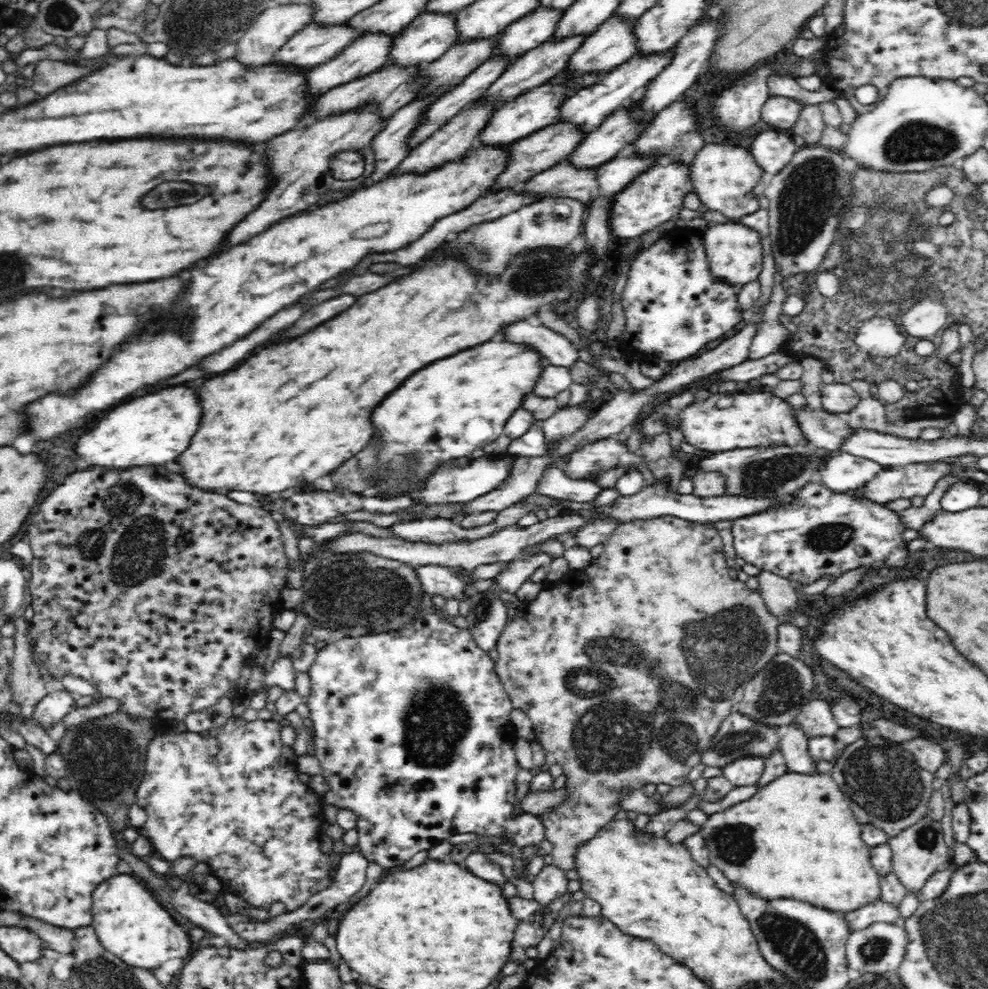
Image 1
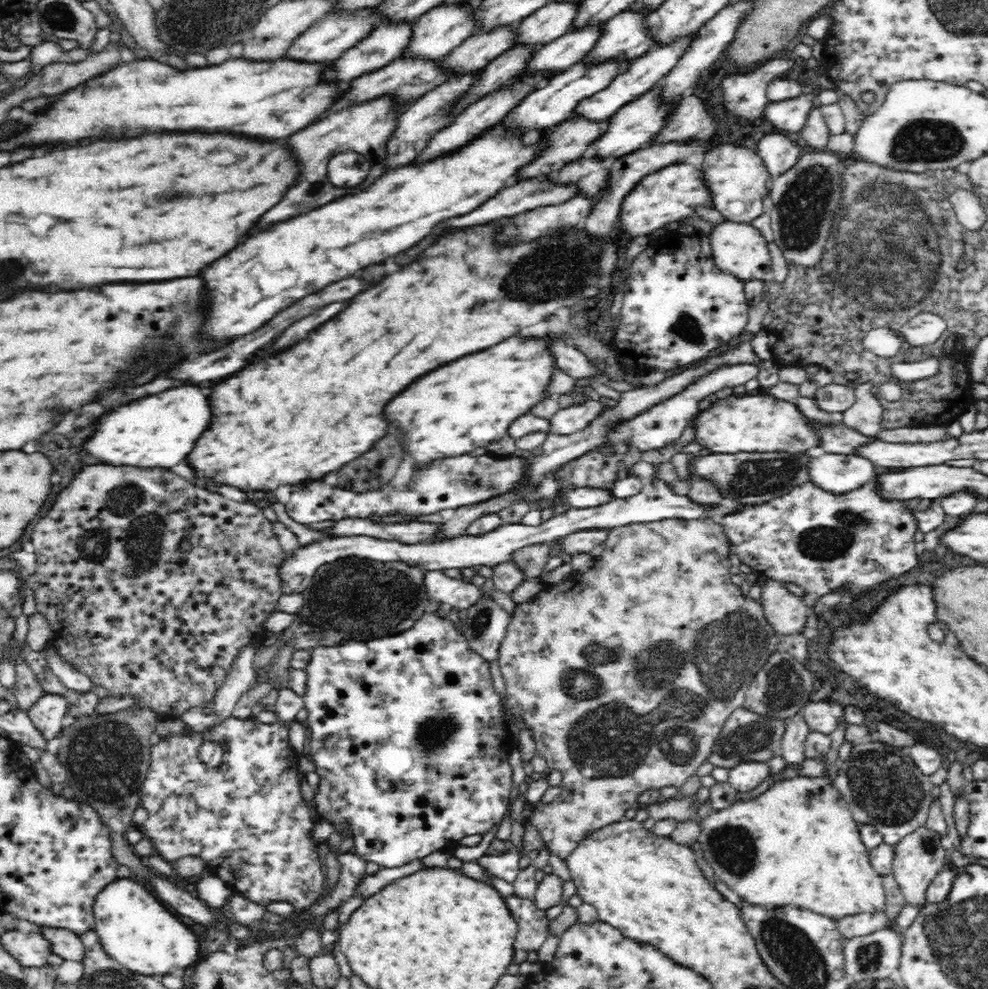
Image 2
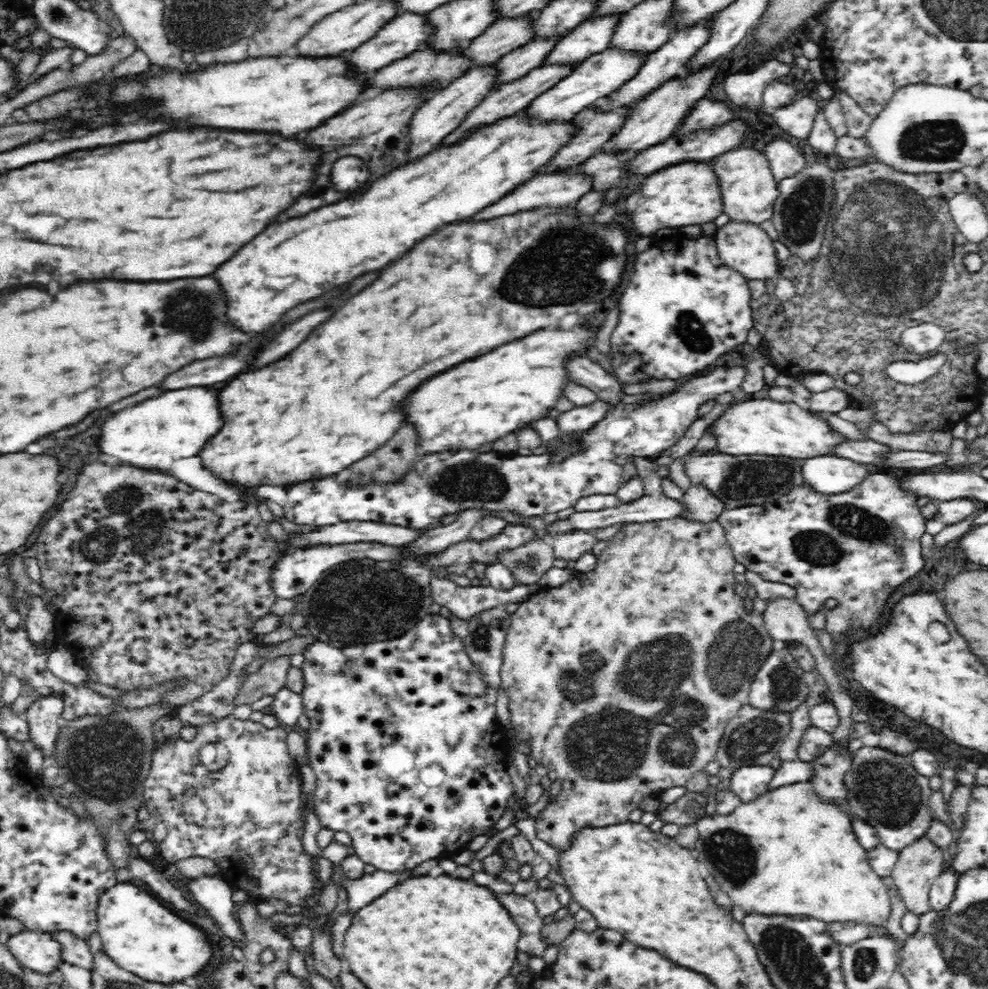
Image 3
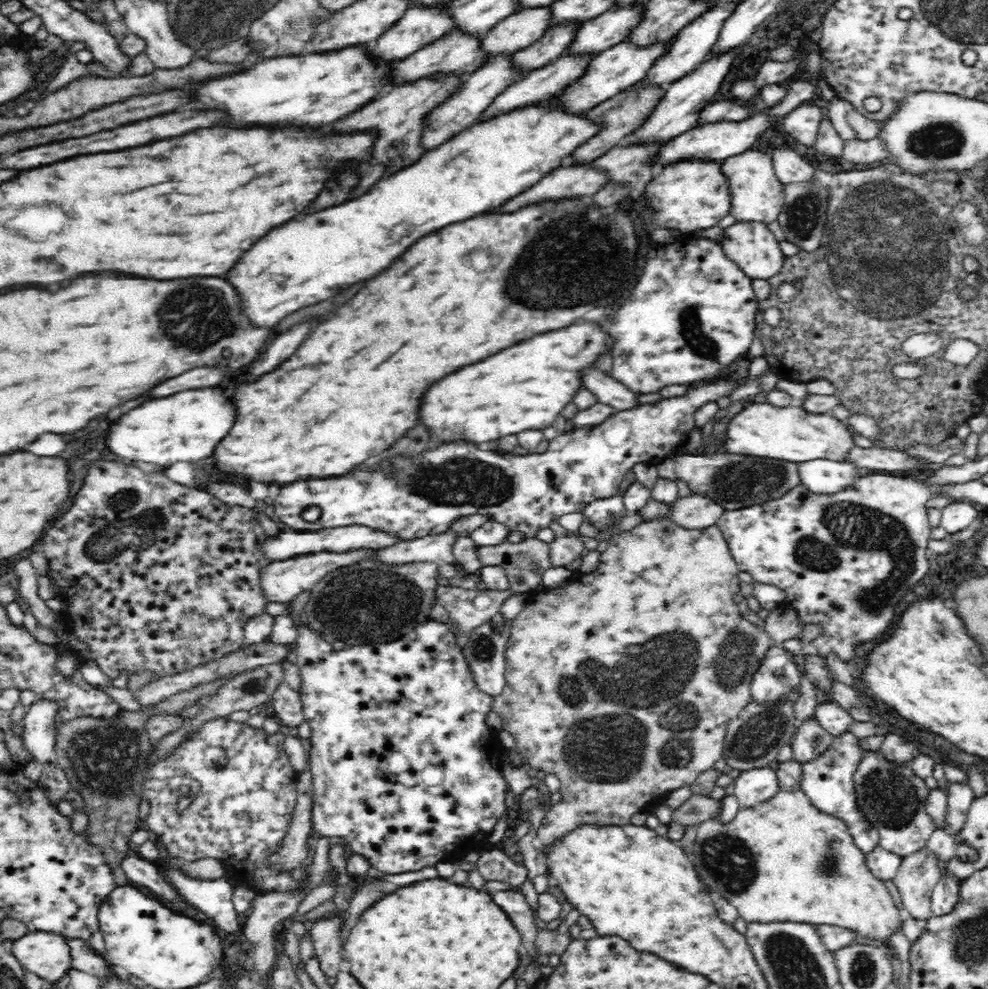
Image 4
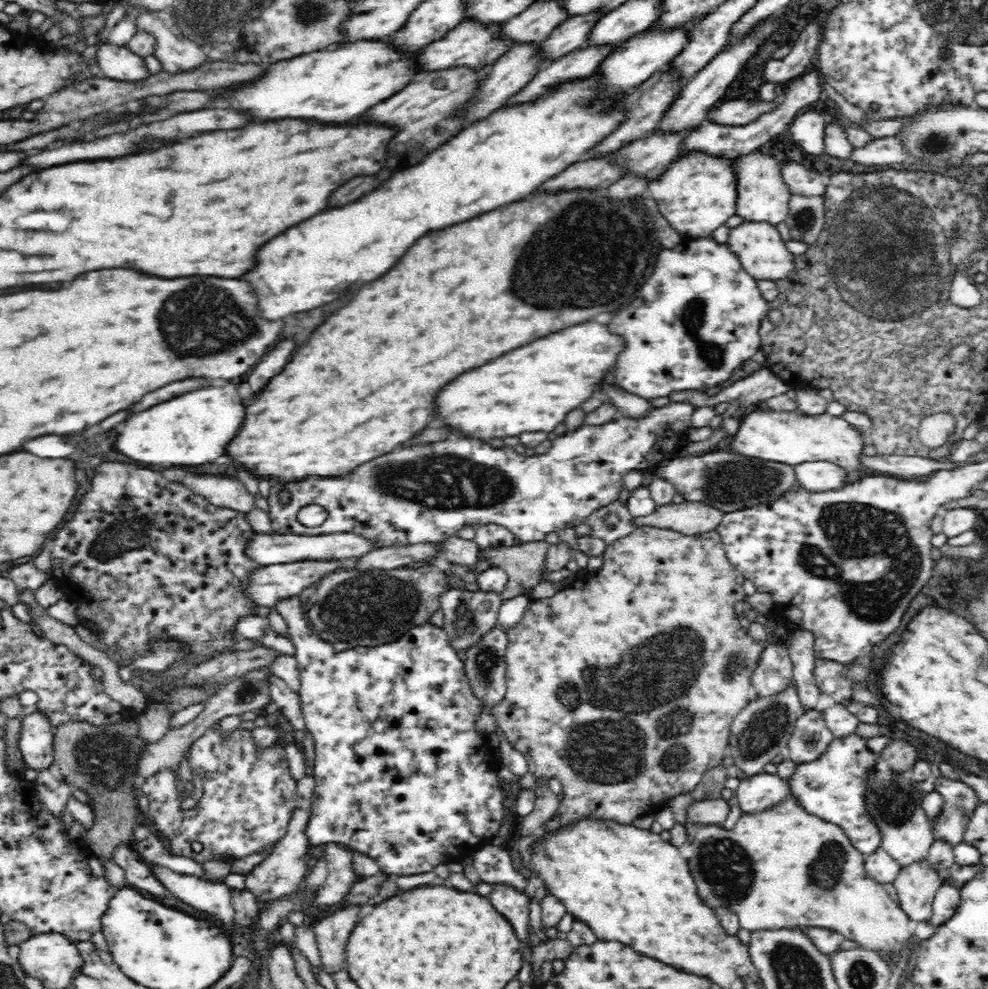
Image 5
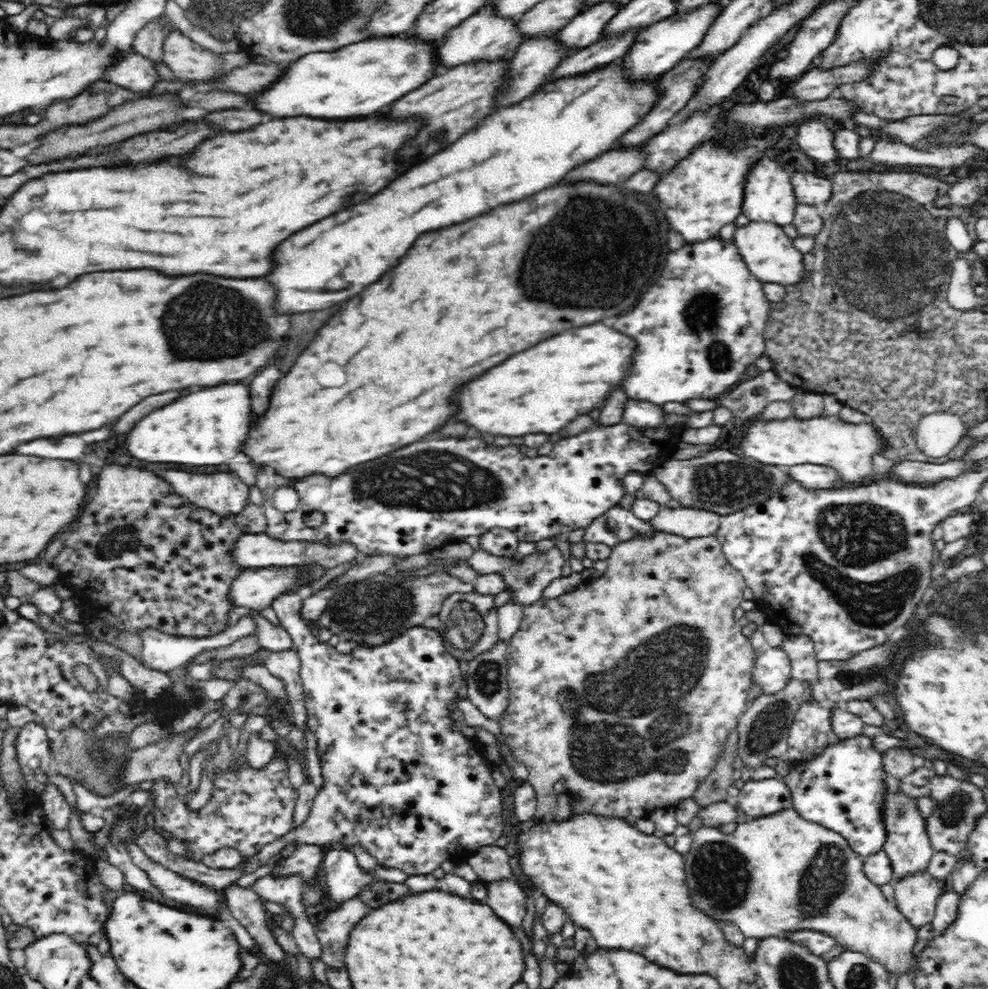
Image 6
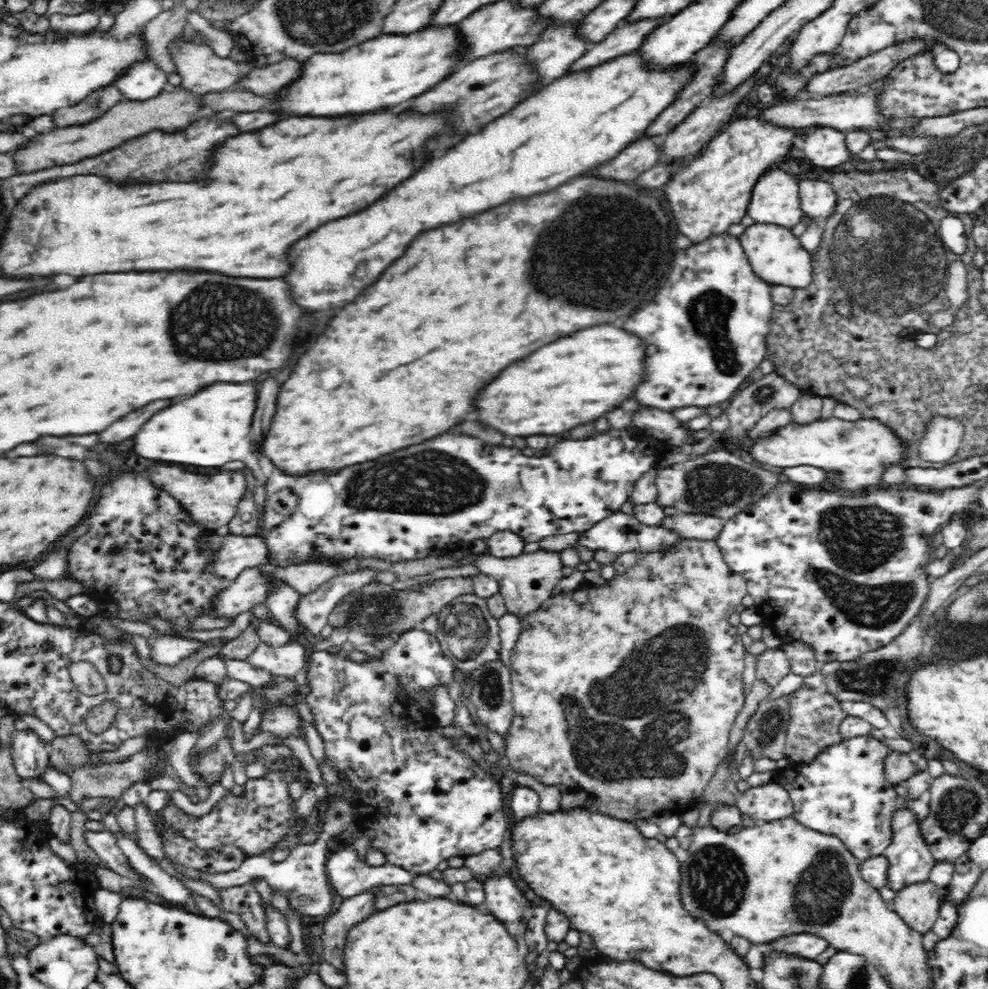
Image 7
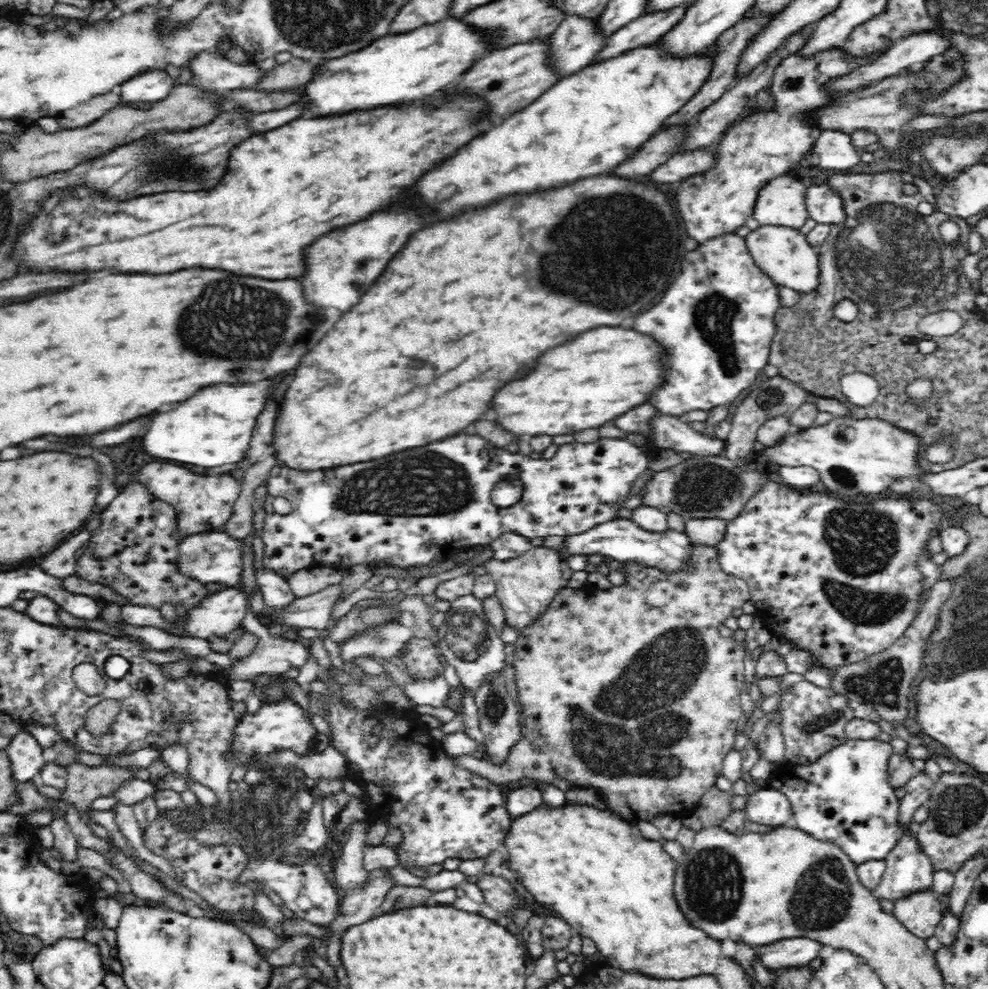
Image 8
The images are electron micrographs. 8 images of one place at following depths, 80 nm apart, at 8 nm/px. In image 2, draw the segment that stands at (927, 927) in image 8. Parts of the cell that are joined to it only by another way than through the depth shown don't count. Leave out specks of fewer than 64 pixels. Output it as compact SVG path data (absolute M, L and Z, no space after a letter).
M924 824L916 827L916 830L910 834L906 834L892 847L894 849L892 874L900 885L906 902L920 908L925 902L927 886L940 872L950 866L949 851L944 836Z

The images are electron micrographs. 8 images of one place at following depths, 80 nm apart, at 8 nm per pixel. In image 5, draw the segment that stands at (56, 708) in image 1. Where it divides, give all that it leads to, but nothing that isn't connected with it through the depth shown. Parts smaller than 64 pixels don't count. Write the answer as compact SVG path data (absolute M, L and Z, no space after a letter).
M30 709L23 718L21 733L18 748L24 769L47 769L54 762L55 732L50 717L42 709Z

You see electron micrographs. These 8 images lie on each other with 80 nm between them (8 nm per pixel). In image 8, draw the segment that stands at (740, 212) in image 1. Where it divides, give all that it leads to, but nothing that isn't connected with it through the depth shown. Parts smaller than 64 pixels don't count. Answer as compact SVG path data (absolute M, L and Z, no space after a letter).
M791 174L777 175L759 188L752 216L761 225L800 229L809 218L804 195L801 180Z

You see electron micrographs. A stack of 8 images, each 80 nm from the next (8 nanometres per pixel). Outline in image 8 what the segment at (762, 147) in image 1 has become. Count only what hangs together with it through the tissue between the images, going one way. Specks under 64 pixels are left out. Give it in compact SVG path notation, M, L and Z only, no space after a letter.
M827 182L805 186L804 204L809 218L818 223L833 225L843 222L842 199Z

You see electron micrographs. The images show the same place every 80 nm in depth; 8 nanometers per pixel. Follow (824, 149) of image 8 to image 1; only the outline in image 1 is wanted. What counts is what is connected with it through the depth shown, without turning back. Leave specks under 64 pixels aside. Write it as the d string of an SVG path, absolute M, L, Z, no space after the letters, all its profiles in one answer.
M769 96L761 108L761 120L782 129L792 128L803 106L786 96Z

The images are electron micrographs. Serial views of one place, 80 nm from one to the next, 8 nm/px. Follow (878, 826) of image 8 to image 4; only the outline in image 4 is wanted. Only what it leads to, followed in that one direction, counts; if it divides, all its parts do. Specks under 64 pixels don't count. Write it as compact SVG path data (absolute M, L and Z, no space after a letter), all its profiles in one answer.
M849 731L836 737L833 744L815 760L802 763L804 778L799 786L820 810L835 814L847 822L848 830L856 843L856 846L868 854L879 844L879 832L872 826L856 807L856 793L853 790L852 774L860 762L861 754L864 754L859 746L859 739Z

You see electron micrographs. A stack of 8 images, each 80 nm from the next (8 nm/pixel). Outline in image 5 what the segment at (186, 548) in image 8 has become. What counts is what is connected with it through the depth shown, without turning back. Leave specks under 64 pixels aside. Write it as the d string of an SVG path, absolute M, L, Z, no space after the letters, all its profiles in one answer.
M338 531L332 534L318 534L318 536L303 536L302 534L258 534L252 539L247 552L252 559L256 559L260 566L296 562L302 559L339 559L361 557L363 554L376 549L376 541L358 531Z

